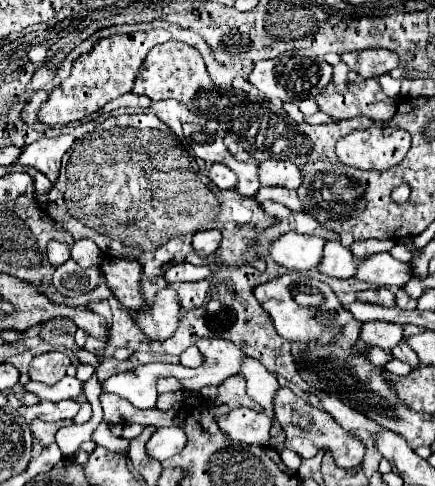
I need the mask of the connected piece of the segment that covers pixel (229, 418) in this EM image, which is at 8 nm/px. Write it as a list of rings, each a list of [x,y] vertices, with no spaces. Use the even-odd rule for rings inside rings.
[[[236,408],[224,414],[216,424],[232,442],[268,446],[272,420],[264,412],[256,412],[252,408]]]

